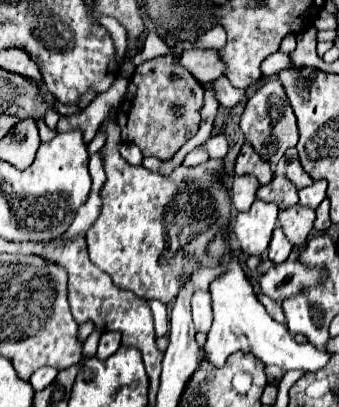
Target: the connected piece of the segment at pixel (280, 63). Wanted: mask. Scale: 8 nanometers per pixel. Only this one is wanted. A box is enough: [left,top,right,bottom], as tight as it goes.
[261,52,291,78]

